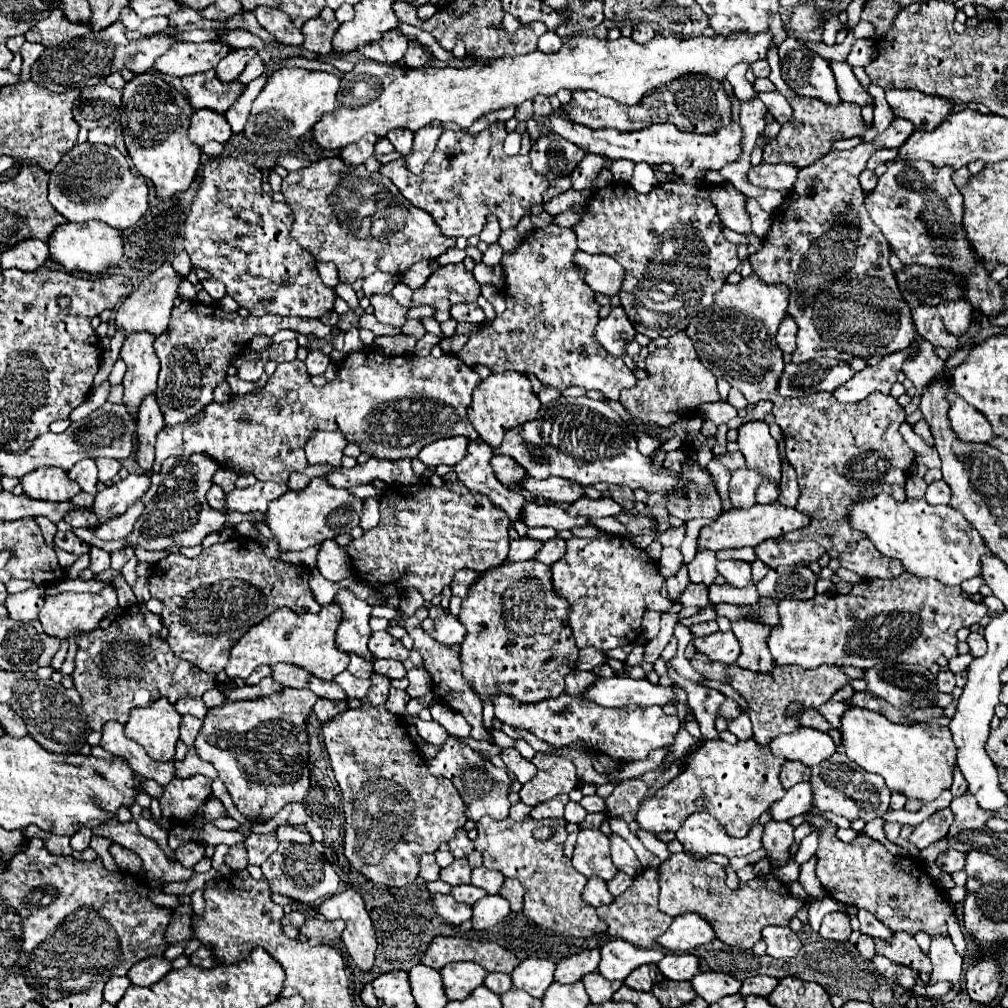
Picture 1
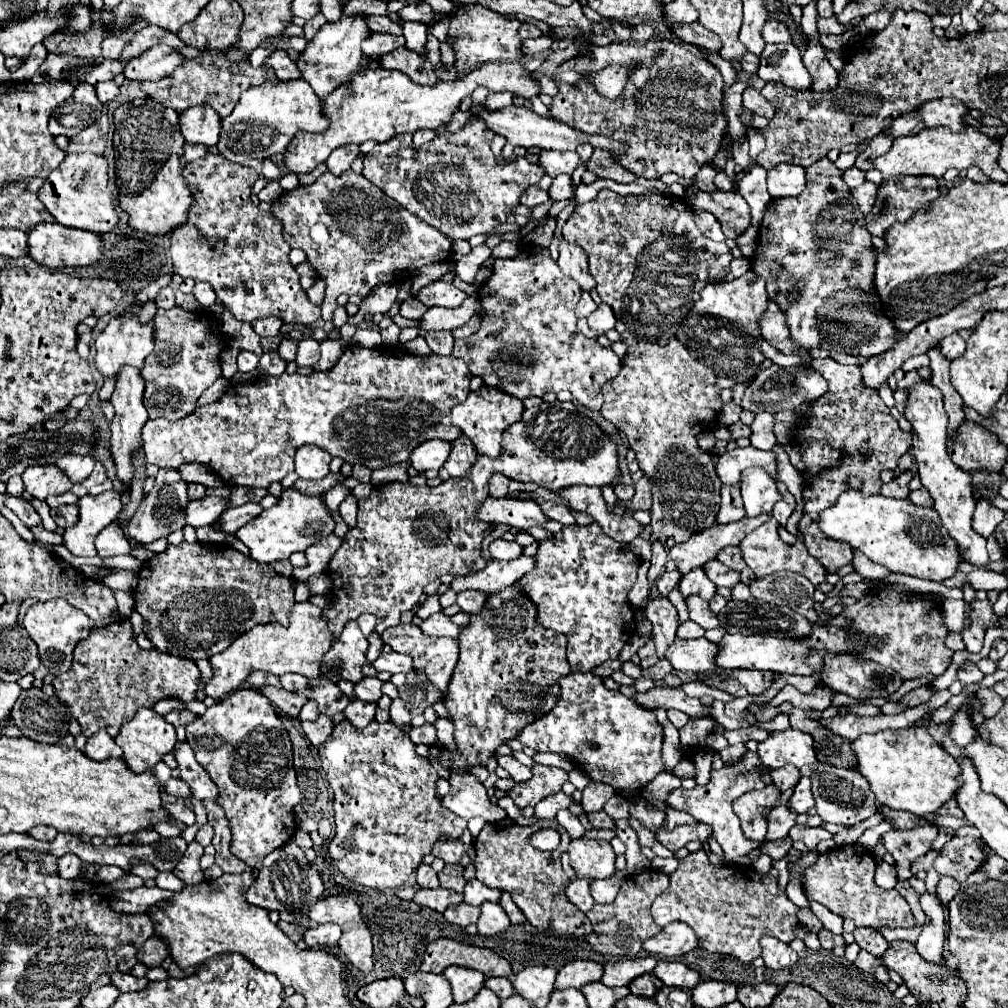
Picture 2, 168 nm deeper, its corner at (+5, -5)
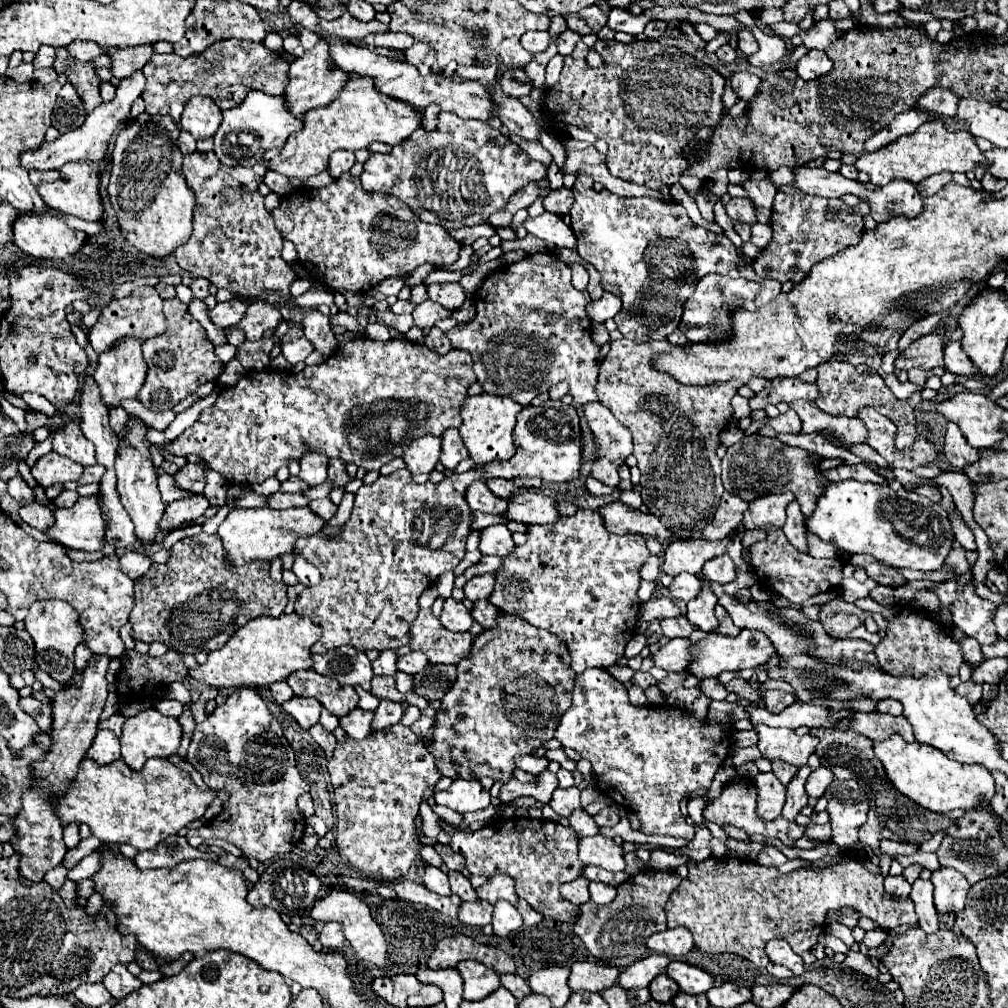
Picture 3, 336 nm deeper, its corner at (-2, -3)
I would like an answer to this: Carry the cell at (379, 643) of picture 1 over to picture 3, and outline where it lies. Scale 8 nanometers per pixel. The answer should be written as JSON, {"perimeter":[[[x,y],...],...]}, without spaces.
{"perimeter":[[[411,651],[411,653],[397,659],[397,669],[403,673],[409,673],[409,675],[417,675],[427,667],[427,663],[429,661],[421,651]]]}

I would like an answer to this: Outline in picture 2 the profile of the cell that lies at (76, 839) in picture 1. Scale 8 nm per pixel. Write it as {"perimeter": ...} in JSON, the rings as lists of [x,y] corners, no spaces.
{"perimeter":[[[66,853],[66,855],[62,855],[62,857],[58,859],[58,873],[60,873],[60,877],[64,877],[64,879],[78,877],[80,865],[82,865],[82,861],[80,861],[76,855]]]}

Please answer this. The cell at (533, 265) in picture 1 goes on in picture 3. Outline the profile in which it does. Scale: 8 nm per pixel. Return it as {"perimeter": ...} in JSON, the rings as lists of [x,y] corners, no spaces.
{"perimeter":[[[527,255],[519,263],[511,263],[501,271],[493,271],[483,281],[483,285],[473,295],[475,317],[469,323],[461,323],[447,331],[447,337],[453,349],[465,349],[473,355],[473,369],[485,393],[505,395],[519,405],[529,405],[533,397],[547,393],[551,385],[567,381],[575,403],[591,403],[597,401],[595,383],[599,367],[595,365],[595,357],[599,353],[599,347],[591,341],[589,335],[589,317],[585,313],[585,305],[589,301],[591,297],[587,291],[577,291],[571,285],[571,267],[559,261],[557,255]]]}

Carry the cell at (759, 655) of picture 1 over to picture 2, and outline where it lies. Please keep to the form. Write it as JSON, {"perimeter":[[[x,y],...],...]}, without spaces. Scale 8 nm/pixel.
{"perimeter":[[[742,669],[732,671],[732,677],[738,679],[738,681],[748,689],[750,695],[758,695],[758,693],[766,691],[768,685],[770,685],[772,679],[774,679],[774,675],[770,675],[770,673],[764,675],[762,671],[742,671]]]}

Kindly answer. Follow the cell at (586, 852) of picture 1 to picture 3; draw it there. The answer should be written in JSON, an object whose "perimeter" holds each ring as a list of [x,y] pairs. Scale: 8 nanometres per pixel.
{"perimeter":[[[593,835],[579,841],[579,859],[607,871],[625,871],[625,851],[611,837]]]}

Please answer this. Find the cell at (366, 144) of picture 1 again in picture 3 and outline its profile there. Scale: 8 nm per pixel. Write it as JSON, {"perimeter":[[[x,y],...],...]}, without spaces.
{"perimeter":[[[335,151],[335,153],[331,153],[331,157],[329,157],[329,167],[327,167],[327,171],[329,171],[329,175],[331,175],[333,179],[337,179],[341,173],[347,173],[347,171],[353,167],[353,163],[355,163],[353,151]]]}

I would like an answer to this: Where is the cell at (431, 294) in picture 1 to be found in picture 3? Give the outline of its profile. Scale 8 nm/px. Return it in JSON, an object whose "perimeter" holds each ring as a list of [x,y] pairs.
{"perimeter":[[[433,283],[427,287],[429,299],[443,305],[445,309],[459,309],[467,295],[459,287],[459,283]]]}

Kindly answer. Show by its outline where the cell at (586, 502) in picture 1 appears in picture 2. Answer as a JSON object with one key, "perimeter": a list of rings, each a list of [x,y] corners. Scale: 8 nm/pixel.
{"perimeter":[[[546,501],[546,505],[544,505],[544,513],[546,513],[550,519],[560,521],[560,523],[564,523],[564,525],[574,525],[574,523],[576,523],[572,511],[570,511],[566,505],[558,505],[558,503]]]}

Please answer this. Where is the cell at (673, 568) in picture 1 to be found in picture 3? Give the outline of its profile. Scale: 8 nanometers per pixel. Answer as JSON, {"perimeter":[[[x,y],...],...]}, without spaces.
{"perimeter":[[[681,573],[673,579],[673,585],[669,587],[669,593],[673,599],[677,601],[691,601],[693,597],[697,597],[697,593],[701,591],[701,581],[695,577],[695,575],[689,575],[689,573]]]}

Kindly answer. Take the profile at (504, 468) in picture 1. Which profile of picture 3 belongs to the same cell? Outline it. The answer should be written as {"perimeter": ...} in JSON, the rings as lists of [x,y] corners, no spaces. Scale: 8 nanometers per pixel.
{"perimeter":[[[493,479],[493,481],[487,481],[487,487],[489,487],[497,497],[501,497],[501,499],[509,499],[509,497],[513,495],[513,491],[517,489],[517,487],[513,485],[513,481],[509,481],[509,479]]]}

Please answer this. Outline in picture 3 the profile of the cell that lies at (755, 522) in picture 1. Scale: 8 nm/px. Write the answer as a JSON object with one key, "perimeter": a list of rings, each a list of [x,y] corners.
{"perimeter":[[[727,537],[725,541],[703,541],[703,539],[673,541],[665,549],[665,561],[661,569],[671,577],[677,577],[679,573],[697,575],[705,565],[705,561],[725,553],[725,545],[729,539],[731,537]]]}

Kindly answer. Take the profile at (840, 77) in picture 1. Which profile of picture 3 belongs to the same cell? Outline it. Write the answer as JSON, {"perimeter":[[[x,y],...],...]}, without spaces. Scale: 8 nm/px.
{"perimeter":[[[807,51],[799,61],[797,61],[797,75],[805,81],[811,81],[815,77],[821,77],[825,75],[829,69],[831,69],[831,61],[829,57],[825,55],[825,51]]]}

